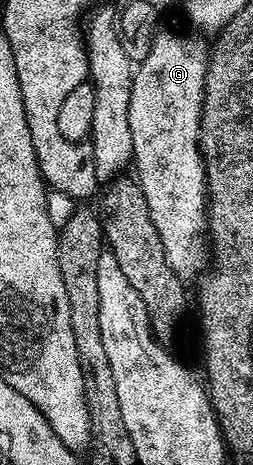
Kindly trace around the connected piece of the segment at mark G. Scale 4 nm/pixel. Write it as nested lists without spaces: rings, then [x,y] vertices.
[[[157,30],[152,39],[152,48],[147,57],[135,68],[130,89],[130,137],[134,141],[132,157],[134,160],[135,178],[138,180],[142,193],[146,197],[146,205],[150,209],[150,221],[154,221],[154,229],[158,229],[158,237],[162,237],[162,249],[166,249],[166,261],[170,261],[170,269],[183,281],[190,281],[200,270],[203,272],[210,263],[210,247],[206,242],[206,208],[208,201],[208,181],[204,174],[204,157],[200,153],[200,118],[204,104],[204,82],[208,72],[208,55],[206,47],[200,43],[191,43],[184,35],[175,35],[172,31]]]

